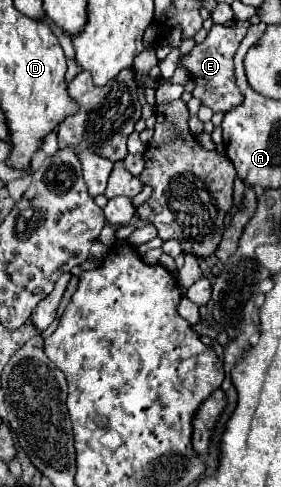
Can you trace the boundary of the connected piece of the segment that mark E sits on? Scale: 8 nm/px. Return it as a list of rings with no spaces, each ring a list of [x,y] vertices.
[[[235,22],[233,26],[221,28],[221,26],[213,26],[207,34],[207,38],[197,44],[187,56],[183,56],[183,66],[189,72],[189,78],[195,84],[193,96],[197,96],[201,100],[201,104],[209,106],[213,112],[229,112],[235,106],[241,104],[243,94],[239,92],[237,84],[235,84],[235,70],[233,70],[233,56],[241,44],[241,40],[247,34],[247,28],[251,24],[249,22]]]

